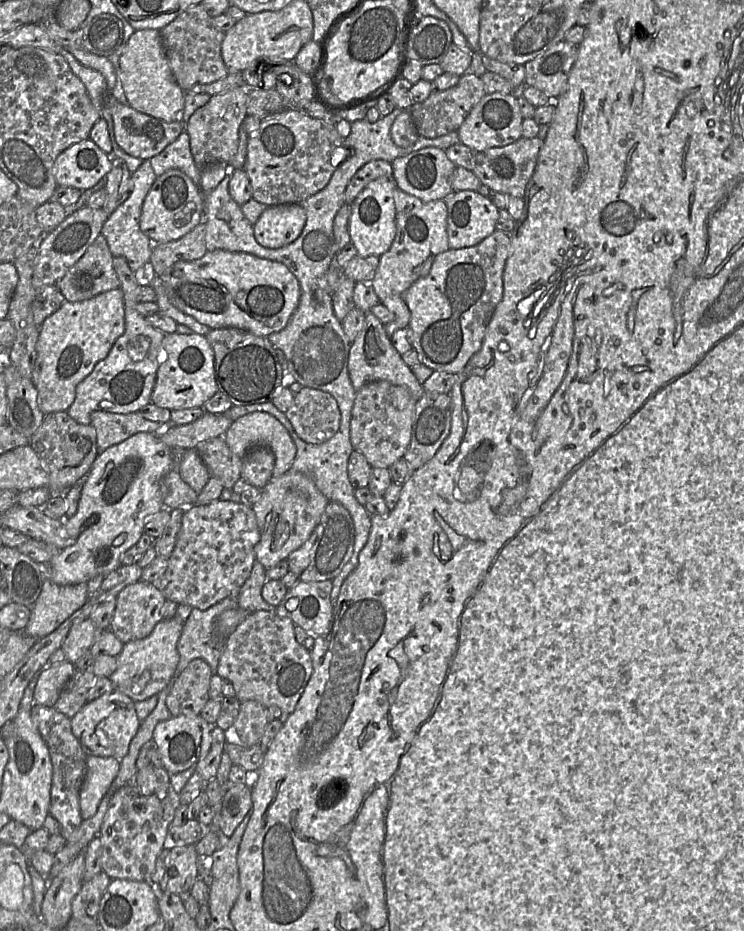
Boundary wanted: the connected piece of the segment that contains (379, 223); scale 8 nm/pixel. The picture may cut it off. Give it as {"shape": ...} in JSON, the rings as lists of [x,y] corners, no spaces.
{"shape":[[[380,177],[371,181],[351,204],[349,235],[360,257],[380,257],[389,250],[396,235],[396,209],[393,178]]]}

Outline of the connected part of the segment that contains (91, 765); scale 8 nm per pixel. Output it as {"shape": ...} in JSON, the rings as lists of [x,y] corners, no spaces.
{"shape":[[[89,755],[86,759],[86,766],[86,775],[80,790],[80,812],[83,820],[96,814],[102,798],[108,792],[120,770],[120,761],[113,757]]]}

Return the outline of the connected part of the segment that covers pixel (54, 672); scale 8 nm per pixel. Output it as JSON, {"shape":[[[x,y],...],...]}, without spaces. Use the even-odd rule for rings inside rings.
{"shape":[[[69,661],[59,664],[48,663],[39,673],[34,690],[34,704],[53,707],[75,672],[74,664]]]}

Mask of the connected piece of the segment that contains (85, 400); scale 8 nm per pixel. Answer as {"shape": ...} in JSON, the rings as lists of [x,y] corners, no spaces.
{"shape":[[[113,257],[113,267],[120,282],[123,294],[125,311],[125,330],[115,341],[107,357],[96,364],[93,371],[76,386],[75,399],[68,408],[68,415],[79,424],[89,425],[90,415],[93,411],[106,411],[111,413],[132,413],[139,411],[143,406],[151,402],[151,393],[156,380],[156,373],[162,360],[162,341],[165,333],[152,326],[146,318],[140,314],[136,306],[138,302],[139,284],[135,274],[130,269],[124,257]]]}

